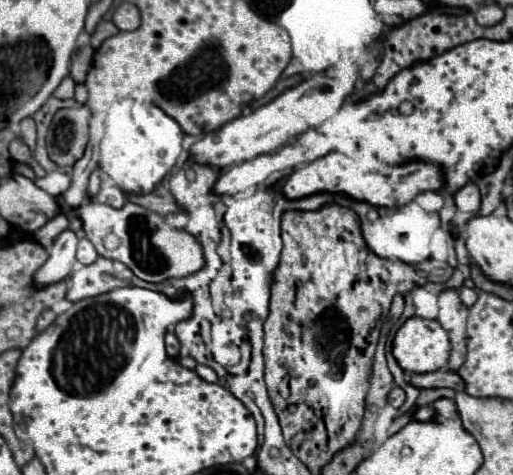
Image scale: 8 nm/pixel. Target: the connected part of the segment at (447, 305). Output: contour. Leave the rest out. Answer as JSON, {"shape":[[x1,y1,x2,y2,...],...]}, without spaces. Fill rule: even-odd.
{"shape":[[445,290,439,294,439,316,437,320,441,326,449,332,451,340,451,358,447,368,449,370,459,370,465,352,467,352,467,332,465,332,465,322,467,322,467,308,463,306,459,294,455,290]]}

